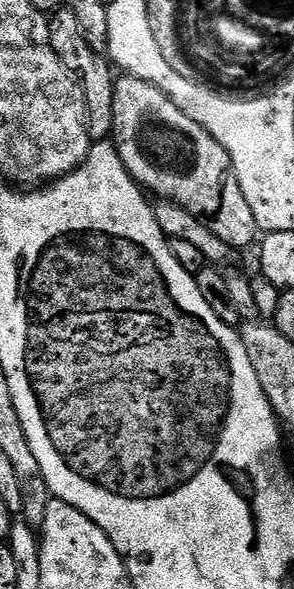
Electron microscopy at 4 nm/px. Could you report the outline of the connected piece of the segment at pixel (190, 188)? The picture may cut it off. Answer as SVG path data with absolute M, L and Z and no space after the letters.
M122 75L116 81L115 90L115 118L113 119L113 135L111 144L119 154L123 166L133 179L141 185L146 193L154 197L170 200L173 204L179 205L187 214L195 214L207 230L214 232L223 242L227 242L230 249L245 248L253 239L256 241L259 236L259 229L255 222L255 214L251 214L251 206L247 206L247 198L243 198L243 190L239 190L239 182L235 170L229 163L227 150L199 122L191 122L163 90L151 86L151 82L143 82L134 76Z

